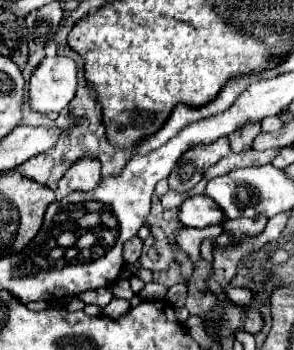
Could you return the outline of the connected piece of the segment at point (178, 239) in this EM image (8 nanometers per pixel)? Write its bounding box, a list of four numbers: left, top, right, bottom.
[173,222,223,264]

